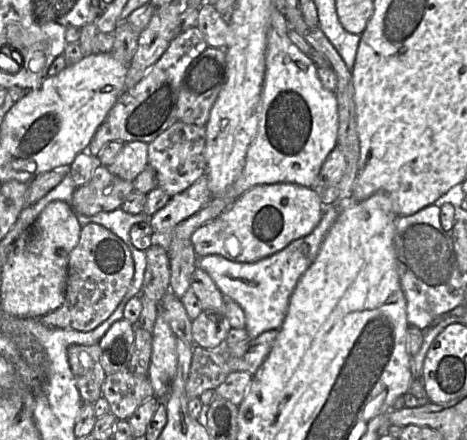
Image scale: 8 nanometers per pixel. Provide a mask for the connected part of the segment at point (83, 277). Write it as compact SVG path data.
M89 223L82 227L78 244L70 253L64 302L39 319L48 328L91 331L115 311L133 276L134 261L128 246L104 226Z

